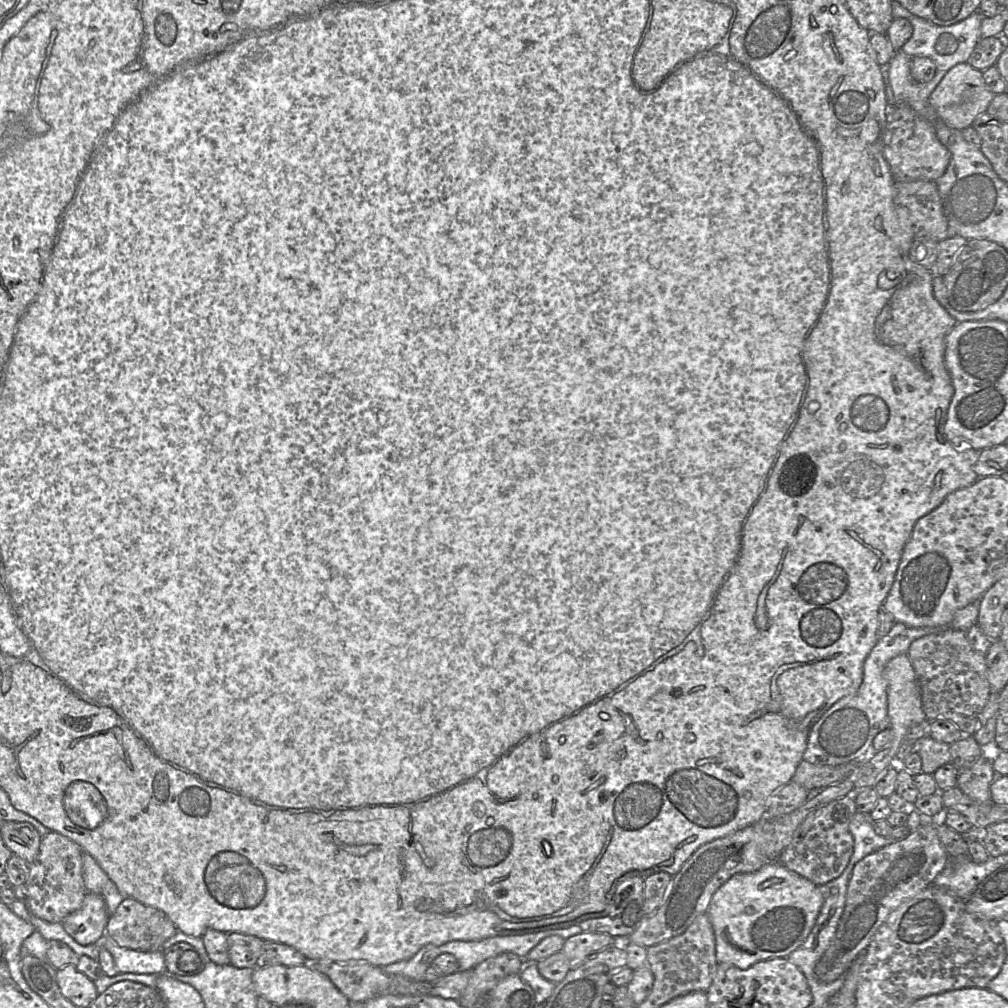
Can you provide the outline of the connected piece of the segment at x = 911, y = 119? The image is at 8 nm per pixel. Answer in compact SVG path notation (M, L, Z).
M895 102L887 108L883 154L895 182L926 180L935 182L950 161L949 150L938 140L934 127L910 106Z

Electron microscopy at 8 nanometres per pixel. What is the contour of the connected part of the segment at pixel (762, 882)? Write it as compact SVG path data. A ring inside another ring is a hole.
M780 862L766 863L755 872L733 875L715 891L706 912L715 934L717 963L747 969L759 961L787 957L803 944L811 932L823 902L819 885L789 870Z

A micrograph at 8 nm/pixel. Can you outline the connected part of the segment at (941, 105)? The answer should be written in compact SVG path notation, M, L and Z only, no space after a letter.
M964 62L955 65L946 73L928 102L948 127L962 131L971 126L978 115L986 112L994 96L984 82L983 72Z

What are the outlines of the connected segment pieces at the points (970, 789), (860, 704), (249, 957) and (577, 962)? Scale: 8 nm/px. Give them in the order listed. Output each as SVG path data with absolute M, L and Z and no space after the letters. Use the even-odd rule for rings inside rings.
M982 757L971 767L958 769L957 787L978 803L991 803L991 784L996 778L992 762Z
M895 622L891 630L878 638L875 646L867 655L863 664L863 680L858 690L834 703L811 728L803 760L814 765L836 766L853 760L866 758L872 751L874 737L881 731L889 728L887 711L887 683L883 676L886 664L900 654L907 654L911 643L928 634L937 633L945 627L911 627L901 622Z
M239 932L227 933L230 965L237 968L255 968L264 940Z
M582 932L567 938L561 951L572 970L582 965L590 956L619 941L621 940L616 940L609 934Z

